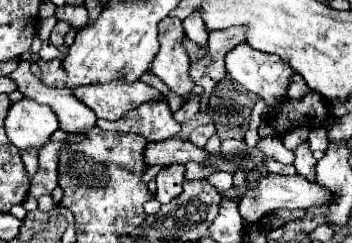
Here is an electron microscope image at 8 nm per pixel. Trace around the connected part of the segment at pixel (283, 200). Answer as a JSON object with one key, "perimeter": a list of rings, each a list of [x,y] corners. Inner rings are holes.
{"perimeter":[[[268,174],[264,178],[258,180],[256,188],[248,188],[246,196],[242,198],[238,210],[244,222],[258,222],[262,216],[266,216],[268,212],[276,210],[276,208],[312,208],[312,206],[328,206],[334,202],[334,194],[328,194],[330,190],[326,190],[324,186],[318,186],[316,182],[310,182],[302,176],[276,176],[276,174]]]}

